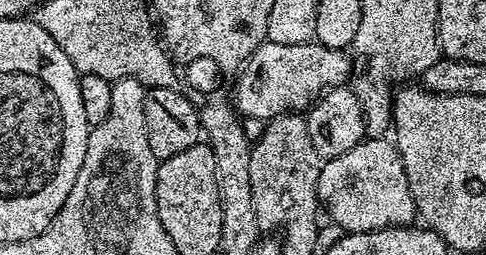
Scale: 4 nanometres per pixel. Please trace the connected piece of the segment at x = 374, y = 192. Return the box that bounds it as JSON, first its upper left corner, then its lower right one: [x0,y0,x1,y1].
[319,139,416,234]

